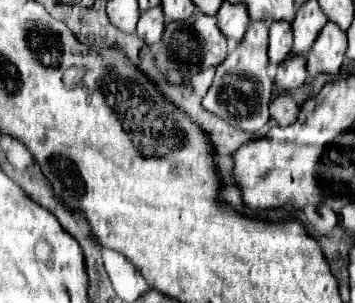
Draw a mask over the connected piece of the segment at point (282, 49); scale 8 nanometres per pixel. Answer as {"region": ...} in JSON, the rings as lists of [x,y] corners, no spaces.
{"region":[[[269,22],[269,62],[279,64],[293,48],[293,30],[289,22]]]}

